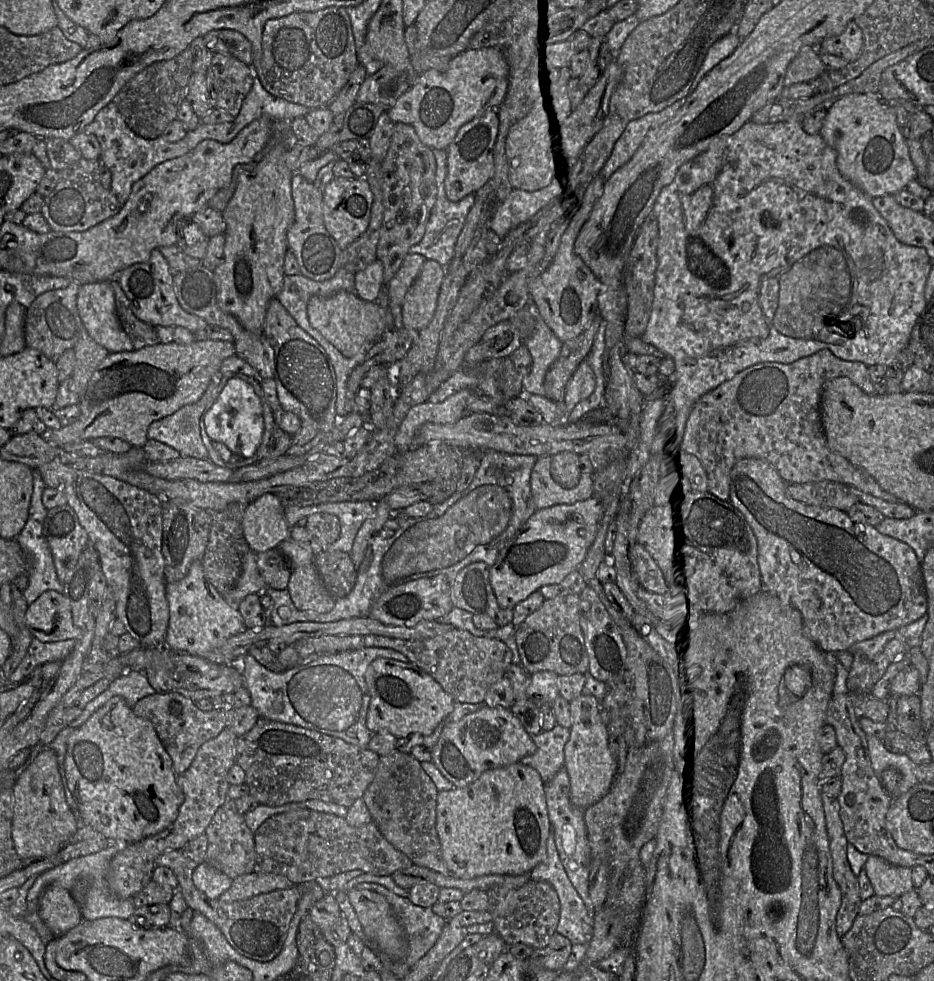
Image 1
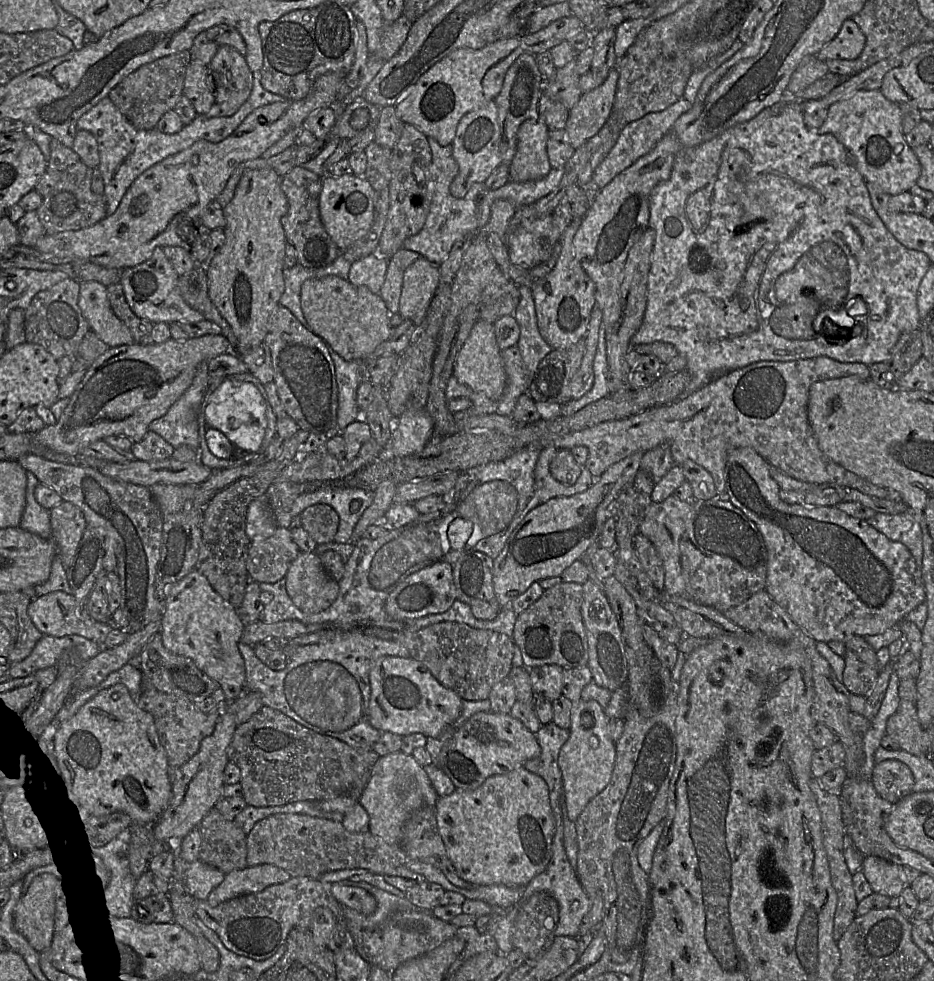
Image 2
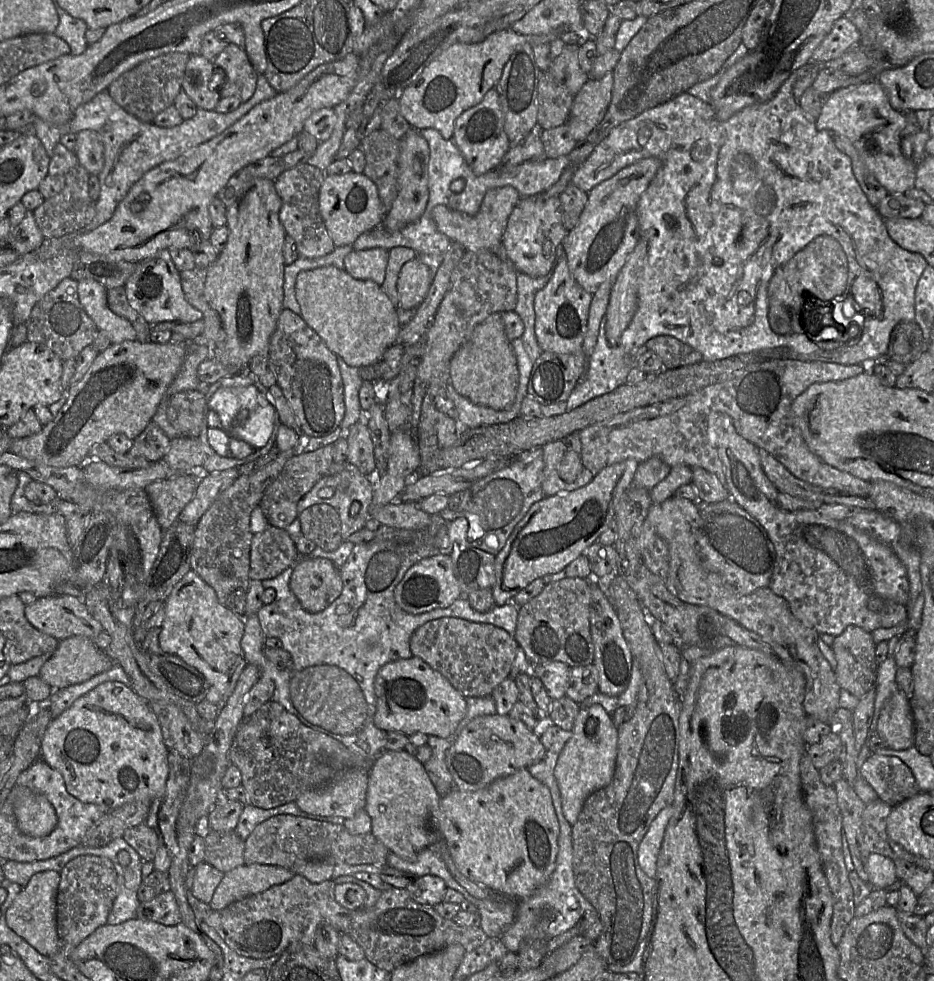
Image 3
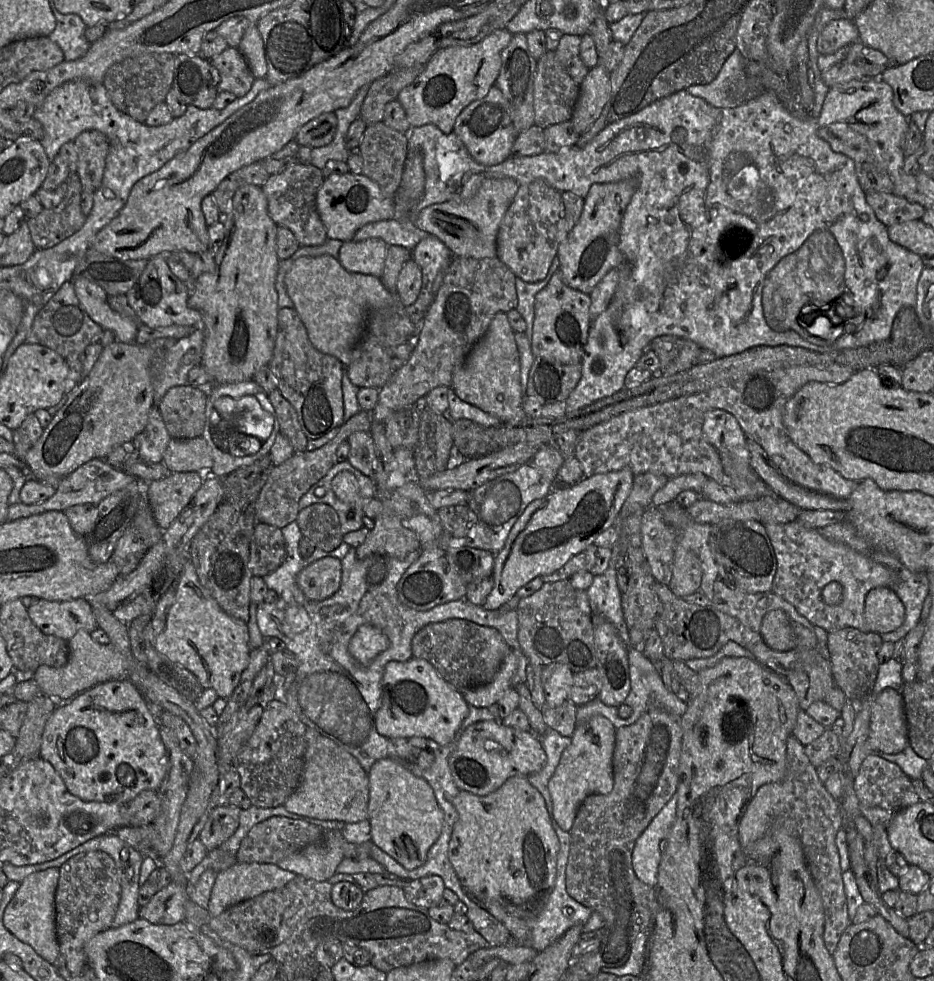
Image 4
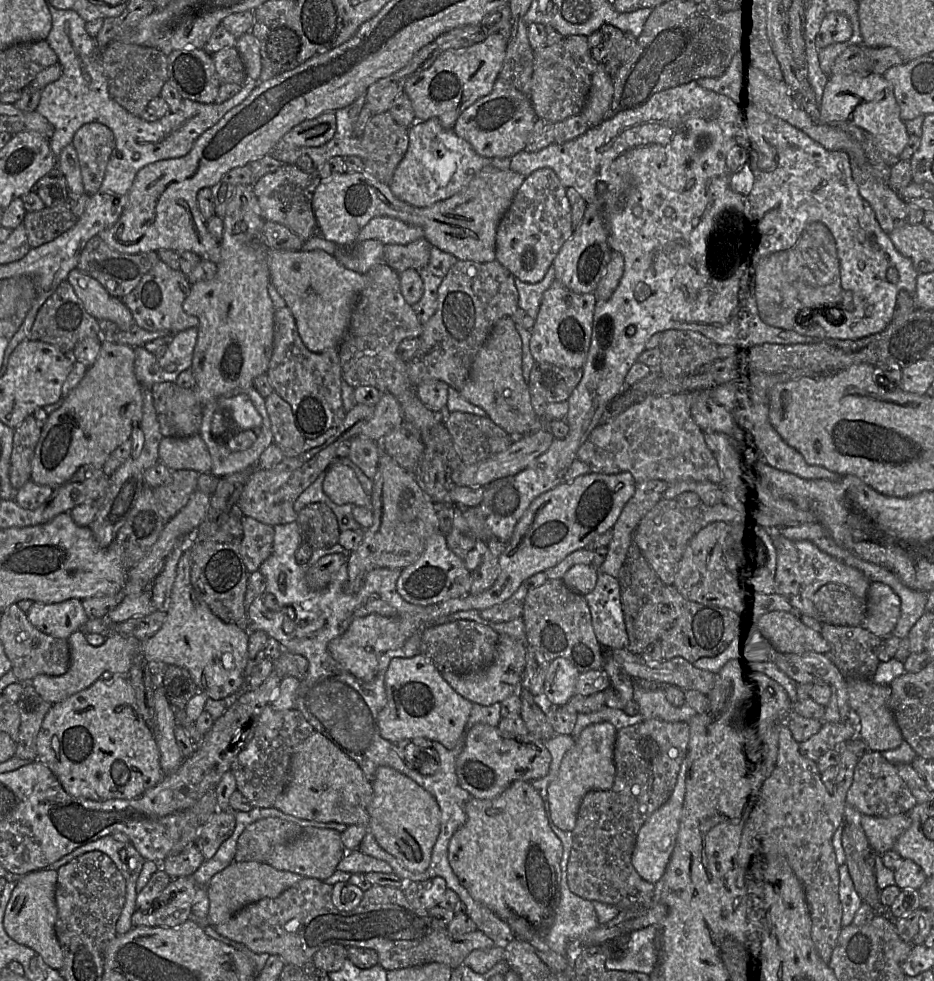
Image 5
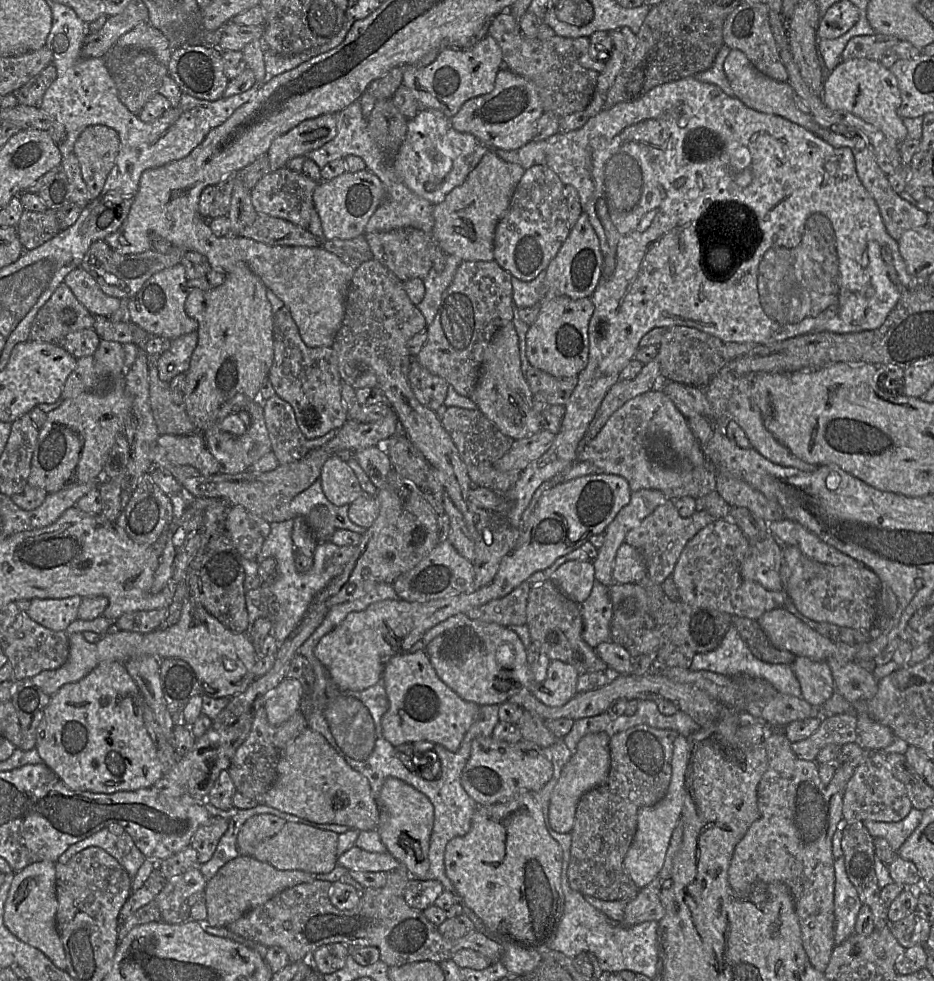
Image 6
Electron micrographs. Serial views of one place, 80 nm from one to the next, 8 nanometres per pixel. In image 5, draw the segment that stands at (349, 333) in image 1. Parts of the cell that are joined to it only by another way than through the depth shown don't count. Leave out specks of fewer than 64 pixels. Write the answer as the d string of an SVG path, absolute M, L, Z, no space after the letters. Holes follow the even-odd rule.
M269 248L270 283L285 300L296 322L299 336L312 352L338 348L348 329L354 305L368 284L366 274L344 267L333 254L323 250L280 250Z

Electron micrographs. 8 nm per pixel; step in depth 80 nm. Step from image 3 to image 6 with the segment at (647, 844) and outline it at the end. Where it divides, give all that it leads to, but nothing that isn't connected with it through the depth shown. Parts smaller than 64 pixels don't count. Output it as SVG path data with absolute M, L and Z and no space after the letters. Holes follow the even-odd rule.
M679 735L674 741L671 760L672 775L666 795L655 805L638 812L638 825L634 840L624 858L623 868L635 885L642 889L649 885L661 871L673 832L681 818L685 802L685 775L690 757L687 737Z

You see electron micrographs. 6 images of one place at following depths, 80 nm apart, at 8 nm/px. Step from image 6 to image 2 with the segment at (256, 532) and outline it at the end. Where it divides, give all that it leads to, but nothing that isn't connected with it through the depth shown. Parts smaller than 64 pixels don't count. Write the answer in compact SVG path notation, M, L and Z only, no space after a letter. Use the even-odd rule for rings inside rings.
M277 527L274 533L266 538L251 541L248 553L247 571L250 581L257 583L276 583L285 578L291 564L301 551L293 541L289 528Z

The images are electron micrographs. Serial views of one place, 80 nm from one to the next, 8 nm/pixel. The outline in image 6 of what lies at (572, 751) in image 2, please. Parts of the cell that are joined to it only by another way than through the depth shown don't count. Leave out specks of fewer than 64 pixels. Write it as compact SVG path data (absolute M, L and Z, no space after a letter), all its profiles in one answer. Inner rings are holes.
M606 732L585 735L578 743L576 752L563 767L560 779L552 791L549 807L550 824L556 832L572 832L580 799L606 781L610 771L610 740L611 737Z

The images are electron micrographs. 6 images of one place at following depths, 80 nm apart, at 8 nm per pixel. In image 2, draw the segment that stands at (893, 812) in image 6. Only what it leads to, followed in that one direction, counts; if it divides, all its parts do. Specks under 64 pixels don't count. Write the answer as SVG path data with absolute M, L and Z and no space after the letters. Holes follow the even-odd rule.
M889 759L875 763L871 781L881 798L895 804L912 792L914 776L906 764Z

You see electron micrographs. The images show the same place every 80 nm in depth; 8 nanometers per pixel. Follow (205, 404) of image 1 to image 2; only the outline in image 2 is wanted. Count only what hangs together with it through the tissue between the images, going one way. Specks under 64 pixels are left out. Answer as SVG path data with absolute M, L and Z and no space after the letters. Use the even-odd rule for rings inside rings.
M202 363L190 387L164 416L150 423L149 430L159 434L174 448L186 445L199 451L199 412L208 384L207 363Z

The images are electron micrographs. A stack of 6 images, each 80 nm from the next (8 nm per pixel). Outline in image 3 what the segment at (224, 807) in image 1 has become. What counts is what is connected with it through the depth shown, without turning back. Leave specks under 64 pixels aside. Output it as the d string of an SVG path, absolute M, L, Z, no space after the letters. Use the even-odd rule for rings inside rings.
M200 830L197 833L205 841L204 863L211 865L222 873L245 865L243 841L235 831L219 832L214 830Z

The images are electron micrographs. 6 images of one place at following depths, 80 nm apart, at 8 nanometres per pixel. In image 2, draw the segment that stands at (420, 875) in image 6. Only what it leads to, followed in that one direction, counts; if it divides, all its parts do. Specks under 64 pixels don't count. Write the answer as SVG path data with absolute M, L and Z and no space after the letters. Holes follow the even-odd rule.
M401 750L380 758L375 763L370 779L359 798L369 815L369 831L388 844L402 847L402 830L412 813L423 806L436 806L439 796L423 766Z

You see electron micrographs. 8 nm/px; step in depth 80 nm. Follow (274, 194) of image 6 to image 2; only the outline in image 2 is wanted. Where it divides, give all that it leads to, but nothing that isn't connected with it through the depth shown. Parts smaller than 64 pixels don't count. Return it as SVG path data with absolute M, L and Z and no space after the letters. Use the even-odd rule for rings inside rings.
M300 166L293 167L281 180L281 189L288 201L288 211L281 218L287 242L291 243L297 254L297 263L306 268L322 268L330 265L340 254L340 250L332 241L322 224L319 211L319 197L322 187L321 177L314 172Z

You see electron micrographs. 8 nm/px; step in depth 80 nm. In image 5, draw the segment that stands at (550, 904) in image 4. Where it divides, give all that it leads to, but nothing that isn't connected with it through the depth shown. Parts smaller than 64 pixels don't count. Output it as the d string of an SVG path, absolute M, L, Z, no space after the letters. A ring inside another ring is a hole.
M551 815L548 821L550 828L560 839L563 845L563 854L560 861L561 877L559 883L560 899L555 909L554 919L550 927L544 931L544 940L548 947L559 953L572 958L574 953L581 947L580 938L587 932L599 926L597 915L591 901L583 899L573 894L567 884L567 865L570 857L570 851L573 843L573 836L571 831L560 830L552 821Z

